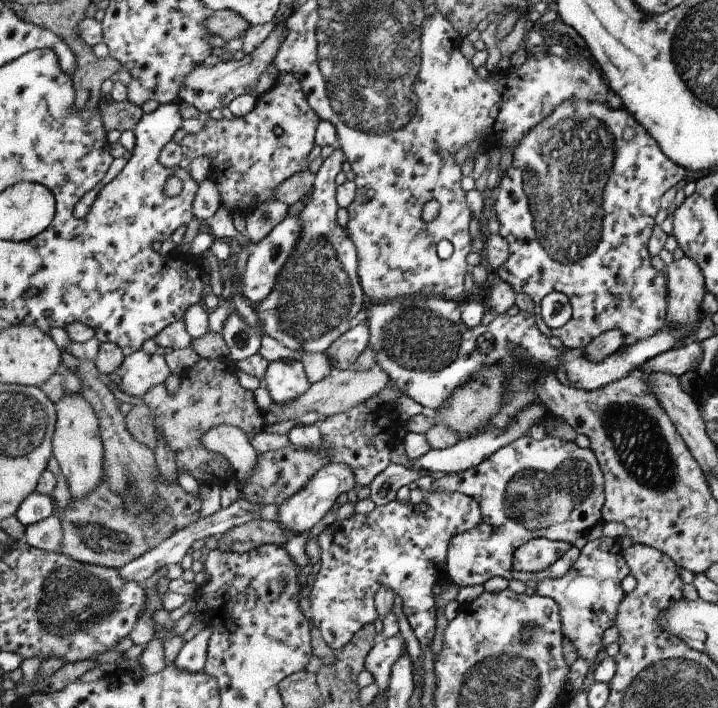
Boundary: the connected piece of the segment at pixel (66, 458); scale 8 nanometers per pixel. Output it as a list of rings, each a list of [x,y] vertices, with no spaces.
[[[67,393],[57,404],[58,423],[52,438],[54,457],[65,476],[72,499],[88,497],[100,485],[104,475],[104,441],[98,413],[82,393]]]

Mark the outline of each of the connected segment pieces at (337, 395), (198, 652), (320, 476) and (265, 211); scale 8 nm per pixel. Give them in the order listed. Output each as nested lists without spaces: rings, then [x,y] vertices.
[[[378,364],[368,371],[355,371],[352,369],[348,371],[334,371],[327,378],[312,384],[310,389],[303,396],[300,396],[298,400],[287,404],[279,404],[272,401],[265,411],[264,420],[267,425],[275,425],[280,421],[296,419],[297,416],[313,411],[327,417],[337,413],[344,413],[358,407],[369,396],[377,394],[385,386],[390,386],[390,382],[390,376],[387,374],[387,371],[383,370]]]
[[[206,626],[199,634],[184,644],[174,662],[177,668],[190,673],[204,672],[208,659],[211,633],[212,627]]]
[[[333,463],[326,466],[325,469],[318,472],[301,493],[297,493],[279,505],[279,521],[277,522],[293,531],[294,534],[303,534],[305,530],[311,530],[317,522],[321,522],[327,516],[327,512],[335,506],[337,498],[343,492],[351,492],[357,485],[356,470],[349,463]]]
[[[279,200],[264,204],[254,213],[246,215],[244,234],[248,234],[252,247],[265,240],[273,229],[288,217],[289,208],[290,204]]]

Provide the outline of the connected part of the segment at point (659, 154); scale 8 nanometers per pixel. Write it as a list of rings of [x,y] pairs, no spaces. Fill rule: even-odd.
[[[563,101],[549,117],[542,123],[539,123],[534,129],[531,129],[520,140],[520,144],[516,144],[512,163],[499,182],[498,196],[493,205],[500,221],[499,232],[501,236],[504,236],[509,241],[511,251],[509,260],[501,268],[498,268],[497,274],[501,280],[509,283],[517,293],[528,294],[536,302],[533,314],[537,318],[538,327],[549,338],[551,336],[561,338],[567,349],[586,349],[591,344],[591,341],[594,341],[595,338],[603,333],[612,330],[622,330],[625,341],[624,346],[630,347],[636,342],[651,337],[662,328],[666,320],[666,305],[669,297],[666,275],[659,274],[659,272],[655,272],[651,268],[651,264],[649,264],[649,251],[645,246],[647,246],[651,228],[655,224],[653,216],[659,210],[659,198],[663,196],[663,192],[667,188],[675,187],[675,184],[683,178],[683,169],[683,167],[679,168],[679,165],[671,162],[671,159],[666,157],[651,134],[647,132],[644,126],[641,126],[639,121],[633,118],[632,114],[625,107],[611,108],[608,103],[601,101]],[[627,128],[633,128],[635,136],[630,141],[625,142],[623,132]],[[551,293],[565,293],[571,299],[573,307],[571,320],[565,326],[558,329],[551,329],[542,317],[543,299]]]

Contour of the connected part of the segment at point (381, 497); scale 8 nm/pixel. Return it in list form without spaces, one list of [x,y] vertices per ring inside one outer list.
[[[390,464],[370,484],[370,498],[376,506],[389,504],[391,501],[397,500],[400,488],[417,482],[421,477],[421,474],[417,474],[415,468],[410,470],[402,465]]]

